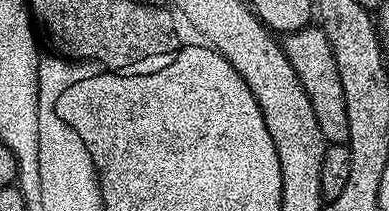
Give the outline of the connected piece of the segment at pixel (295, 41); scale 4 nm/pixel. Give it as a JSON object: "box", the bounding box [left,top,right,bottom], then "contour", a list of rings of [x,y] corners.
{"box":[284,24,348,143],"contour":[[[311,24],[294,34],[285,35],[284,49],[304,92],[308,92],[308,100],[312,102],[316,120],[320,124],[320,132],[327,143],[345,143],[348,139],[348,112],[344,104],[344,88],[340,84],[340,72],[336,72],[336,60],[332,56],[328,36],[324,36],[321,26]]]}

